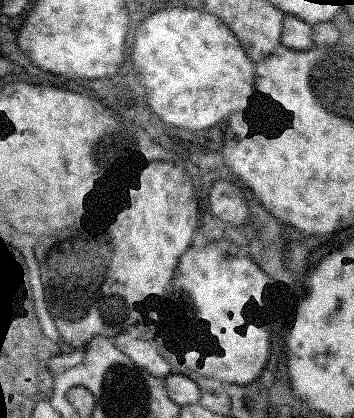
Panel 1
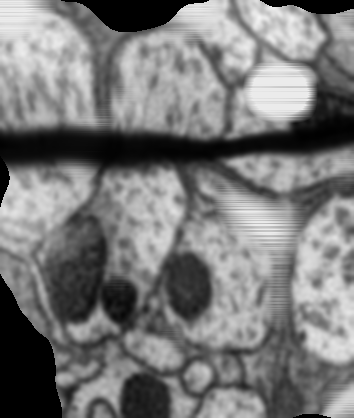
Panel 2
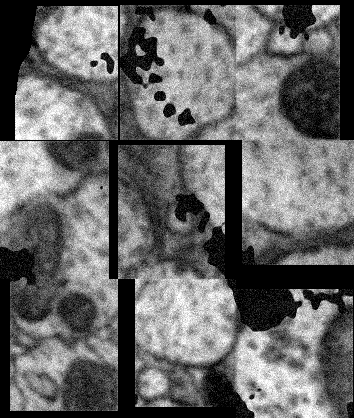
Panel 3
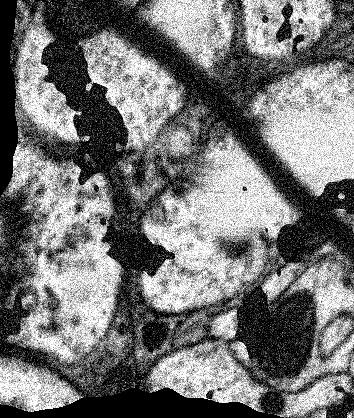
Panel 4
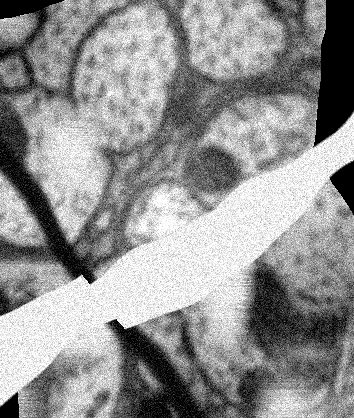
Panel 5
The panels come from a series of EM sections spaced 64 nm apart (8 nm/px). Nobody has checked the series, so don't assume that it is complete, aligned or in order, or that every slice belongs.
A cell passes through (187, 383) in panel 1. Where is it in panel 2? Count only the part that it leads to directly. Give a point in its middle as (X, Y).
(197, 376)

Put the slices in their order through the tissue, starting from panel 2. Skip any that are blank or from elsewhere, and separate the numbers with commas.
2, 1, 4, 3, 5

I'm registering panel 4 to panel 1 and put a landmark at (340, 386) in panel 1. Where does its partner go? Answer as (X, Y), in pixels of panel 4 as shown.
(64, 323)

